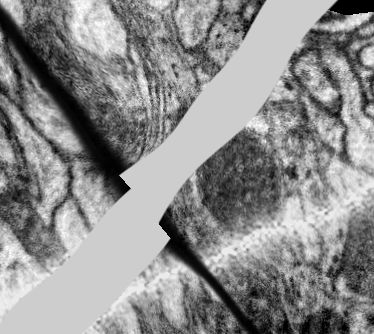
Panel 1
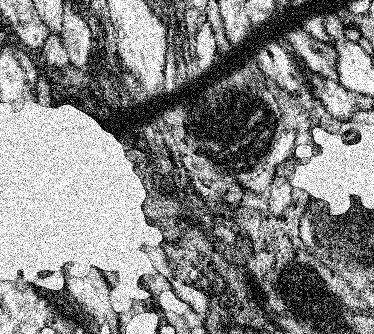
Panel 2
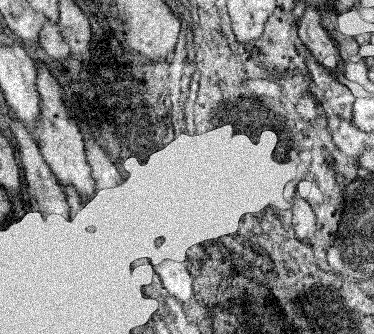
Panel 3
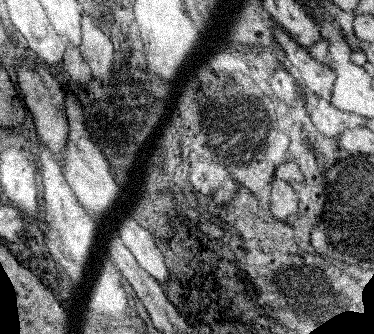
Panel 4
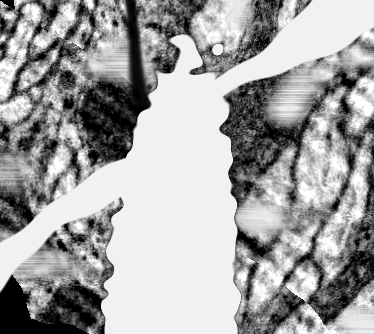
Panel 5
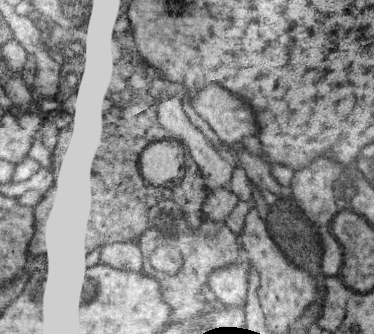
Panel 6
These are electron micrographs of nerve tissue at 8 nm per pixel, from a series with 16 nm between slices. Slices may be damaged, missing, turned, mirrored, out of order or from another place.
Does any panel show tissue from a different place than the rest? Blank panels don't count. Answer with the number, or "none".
6

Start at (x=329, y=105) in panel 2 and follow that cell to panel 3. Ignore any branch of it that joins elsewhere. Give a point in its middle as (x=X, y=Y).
(x=350, y=141)

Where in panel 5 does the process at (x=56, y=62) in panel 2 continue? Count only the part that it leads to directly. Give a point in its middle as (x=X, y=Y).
(x=329, y=66)

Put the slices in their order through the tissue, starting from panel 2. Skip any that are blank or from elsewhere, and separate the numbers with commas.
2, 4, 3, 1, 5

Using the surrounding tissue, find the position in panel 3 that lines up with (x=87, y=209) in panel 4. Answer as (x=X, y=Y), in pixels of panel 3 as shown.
(x=62, y=187)

